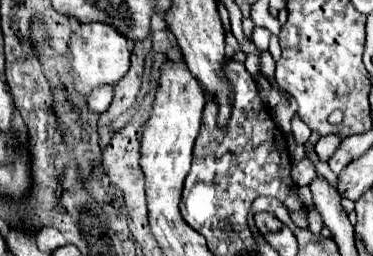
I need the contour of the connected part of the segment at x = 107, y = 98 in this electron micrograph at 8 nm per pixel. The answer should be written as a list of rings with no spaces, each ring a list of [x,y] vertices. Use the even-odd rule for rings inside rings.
[[[105,86],[105,88],[101,88],[101,90],[95,90],[95,92],[89,96],[89,102],[87,102],[87,104],[89,104],[89,110],[91,110],[91,112],[103,114],[103,112],[109,108],[111,100],[113,100],[113,88]]]

